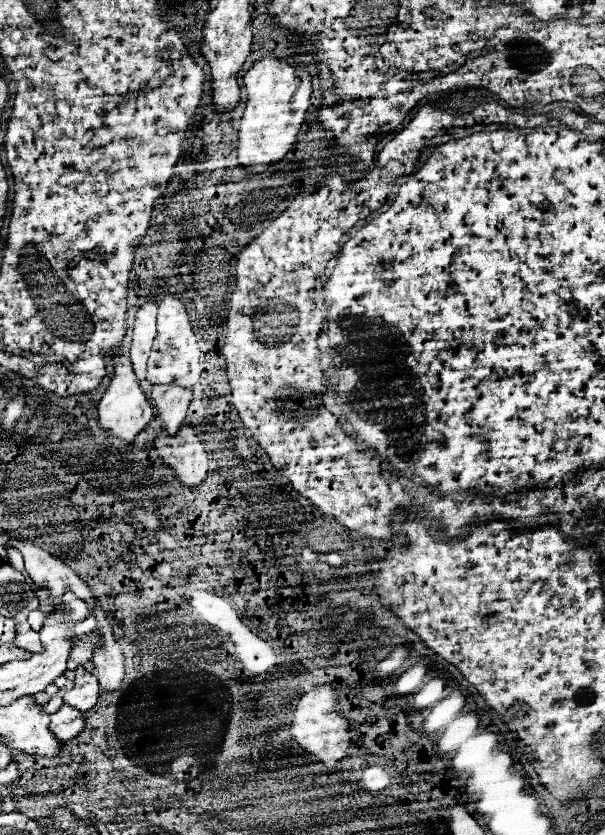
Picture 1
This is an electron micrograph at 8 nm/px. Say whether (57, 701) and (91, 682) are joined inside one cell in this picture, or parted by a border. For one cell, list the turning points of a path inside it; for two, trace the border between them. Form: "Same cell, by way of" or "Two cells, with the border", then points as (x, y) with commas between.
Two cells, with the border (66, 705), (66, 702), (63, 700), (63, 696), (67, 692), (69, 692), (69, 690), (72, 690), (75, 687), (74, 681)

